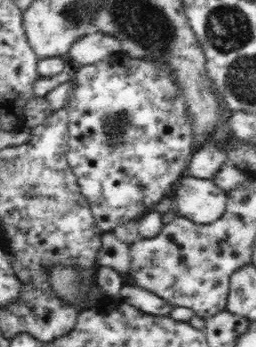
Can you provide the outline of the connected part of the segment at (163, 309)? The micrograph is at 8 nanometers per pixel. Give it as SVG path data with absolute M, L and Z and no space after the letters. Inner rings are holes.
M124 284L118 298L147 314L157 316L169 316L174 308L163 297L159 297L159 295L155 295L151 291L134 285Z

